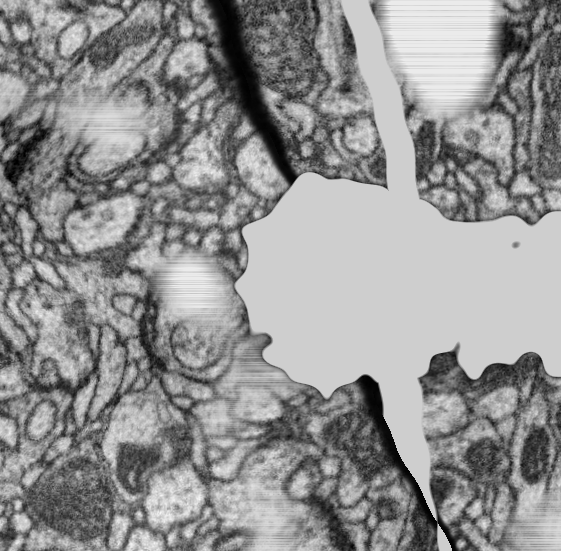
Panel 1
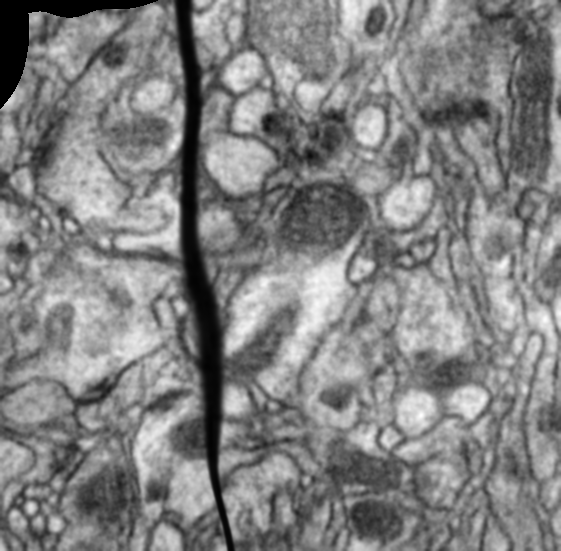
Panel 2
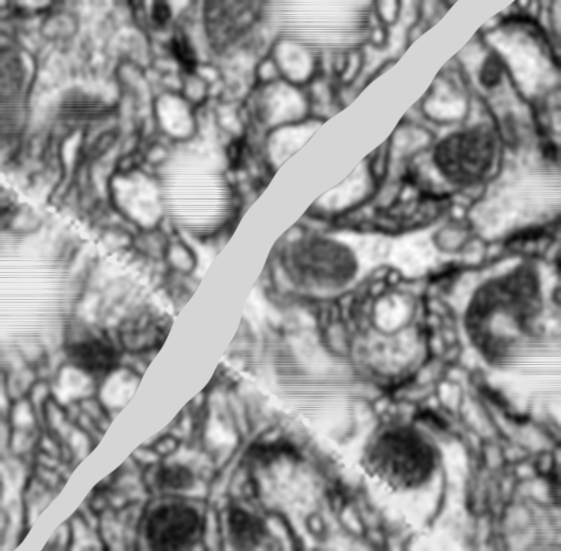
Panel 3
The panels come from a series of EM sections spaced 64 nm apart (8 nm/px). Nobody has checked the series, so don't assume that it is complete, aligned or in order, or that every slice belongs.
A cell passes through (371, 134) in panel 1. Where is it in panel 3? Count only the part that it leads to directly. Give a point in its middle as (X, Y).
(175, 116)

